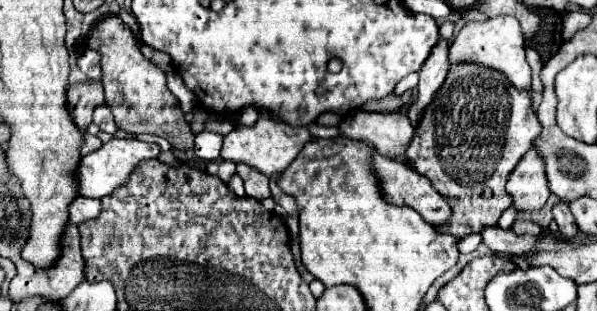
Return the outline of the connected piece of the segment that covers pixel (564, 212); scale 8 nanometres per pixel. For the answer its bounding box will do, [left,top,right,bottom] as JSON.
[553,201,579,239]

